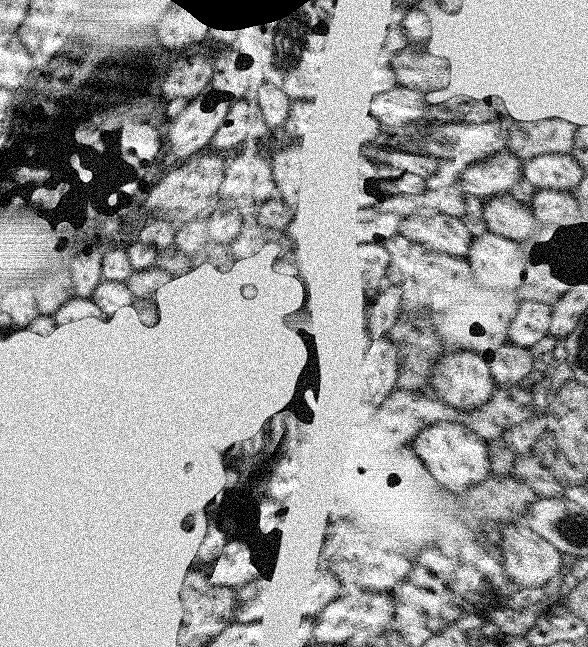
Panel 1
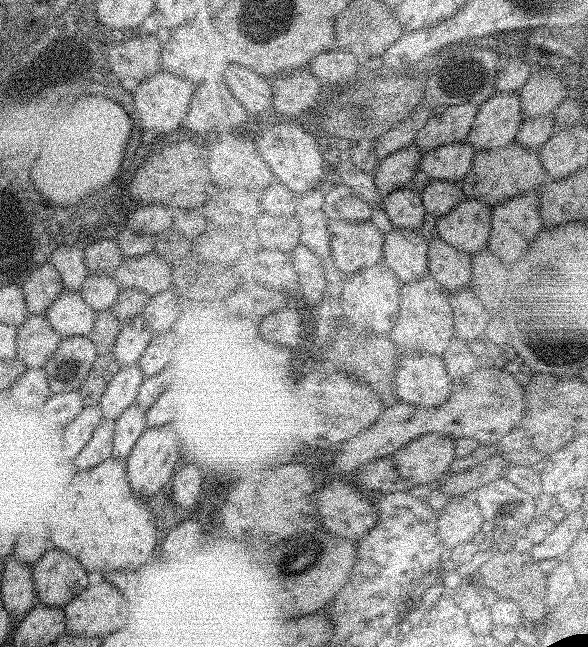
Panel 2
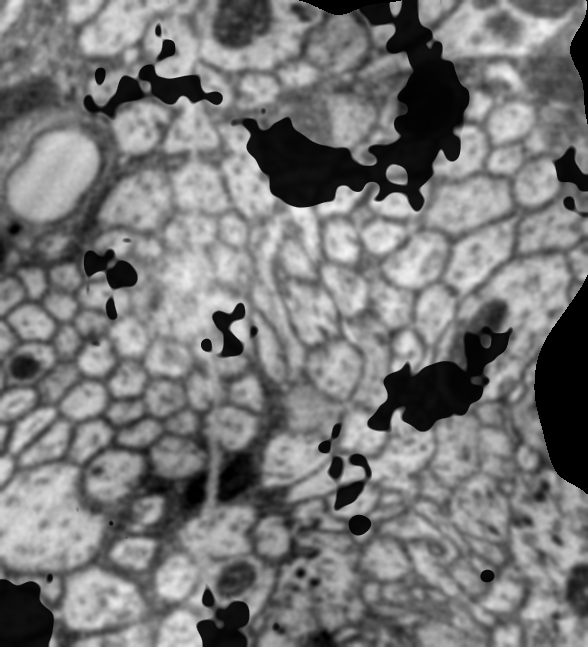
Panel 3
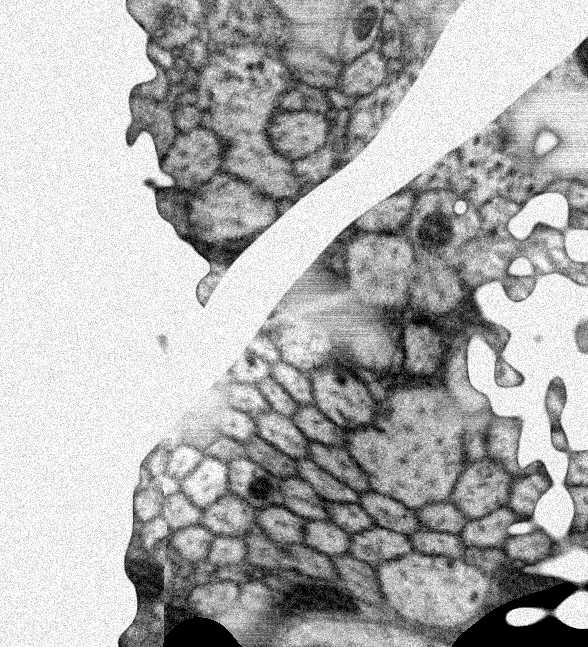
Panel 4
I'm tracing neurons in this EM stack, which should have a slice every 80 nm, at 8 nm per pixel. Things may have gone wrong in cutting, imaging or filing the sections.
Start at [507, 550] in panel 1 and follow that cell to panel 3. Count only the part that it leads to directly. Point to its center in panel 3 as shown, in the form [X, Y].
[386, 560]

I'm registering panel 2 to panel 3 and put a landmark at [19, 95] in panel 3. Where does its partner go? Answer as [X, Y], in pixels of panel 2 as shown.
[45, 62]

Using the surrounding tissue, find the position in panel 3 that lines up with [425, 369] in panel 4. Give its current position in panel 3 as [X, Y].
[118, 547]

